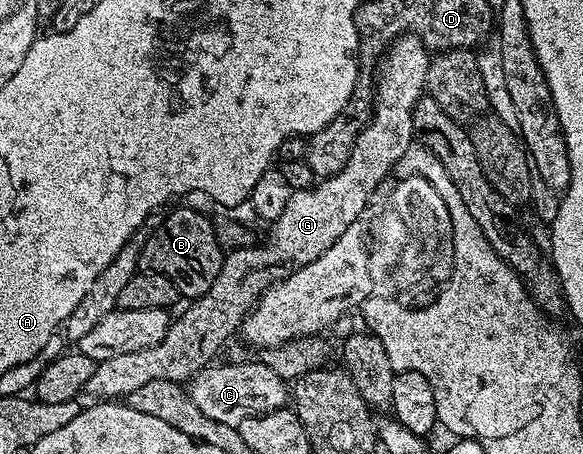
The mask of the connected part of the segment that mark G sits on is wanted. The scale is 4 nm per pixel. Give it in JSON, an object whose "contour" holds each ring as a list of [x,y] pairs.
{"contour":[[[409,34],[397,35],[378,61],[380,73],[377,74],[376,80],[374,79],[374,107],[371,119],[358,134],[344,169],[333,176],[323,177],[308,189],[293,191],[290,194],[290,202],[286,202],[286,210],[282,210],[278,219],[271,221],[272,233],[268,236],[268,244],[256,242],[251,246],[231,249],[224,257],[224,265],[218,278],[214,278],[214,286],[210,286],[206,295],[195,297],[189,303],[192,305],[181,314],[180,320],[173,319],[169,323],[168,333],[162,343],[146,350],[134,350],[134,354],[118,354],[115,358],[99,361],[95,374],[91,376],[90,382],[86,382],[84,392],[92,395],[92,398],[110,402],[115,398],[127,398],[134,390],[146,386],[146,382],[169,380],[183,385],[198,375],[203,368],[209,367],[217,359],[215,356],[219,354],[220,347],[232,335],[237,335],[240,325],[244,323],[260,295],[277,280],[284,280],[302,266],[326,254],[326,250],[330,250],[330,246],[334,246],[334,242],[338,242],[338,238],[342,238],[342,234],[346,234],[346,230],[357,223],[356,219],[367,210],[368,203],[373,203],[376,189],[392,175],[392,170],[399,164],[400,159],[408,155],[414,144],[412,111],[416,101],[426,92],[429,59],[430,49],[419,37]]]}

